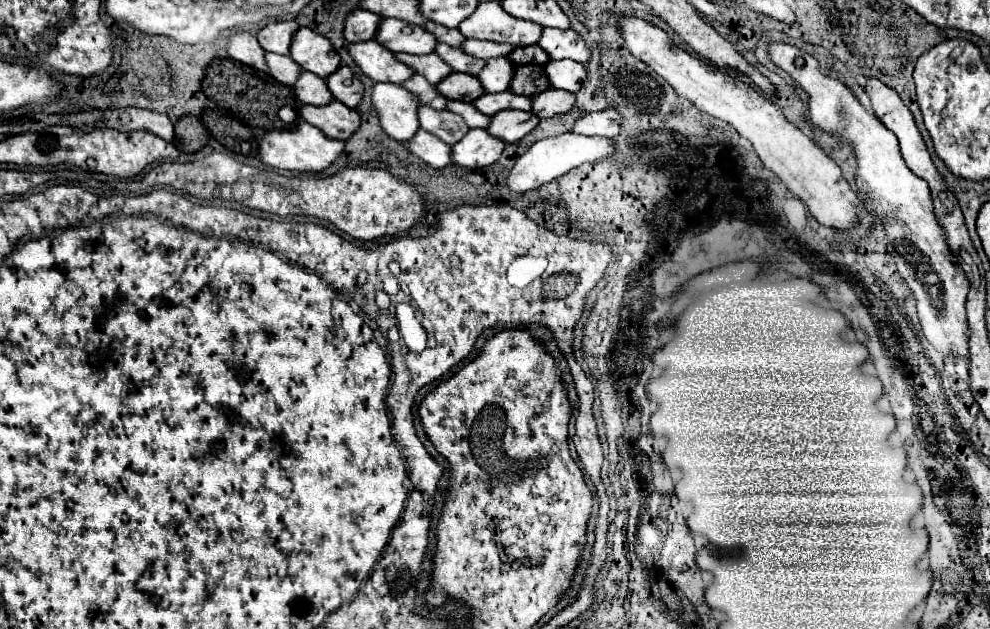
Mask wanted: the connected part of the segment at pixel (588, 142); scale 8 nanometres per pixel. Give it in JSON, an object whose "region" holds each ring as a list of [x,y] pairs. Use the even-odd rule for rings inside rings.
{"region":[[[563,133],[559,137],[537,141],[525,155],[521,155],[513,167],[513,171],[507,177],[507,187],[517,193],[525,193],[531,189],[541,187],[543,183],[549,183],[553,179],[559,179],[573,167],[579,167],[583,163],[593,163],[601,159],[609,159],[615,153],[615,143],[607,137],[585,137],[577,133]]]}

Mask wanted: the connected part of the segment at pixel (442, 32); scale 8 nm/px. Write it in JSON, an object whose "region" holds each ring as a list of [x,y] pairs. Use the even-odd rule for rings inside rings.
{"region":[[[427,21],[427,23],[425,23],[425,29],[427,29],[429,33],[433,33],[433,35],[437,37],[437,41],[447,43],[447,45],[451,45],[451,47],[461,47],[463,41],[465,41],[465,37],[459,33],[459,29],[449,29],[449,27],[439,25],[439,23],[433,23],[433,21]]]}

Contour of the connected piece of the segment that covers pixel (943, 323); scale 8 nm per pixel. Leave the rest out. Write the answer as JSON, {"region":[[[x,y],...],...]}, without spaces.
{"region":[[[771,43],[769,45],[769,55],[773,59],[773,63],[777,67],[781,67],[783,71],[787,71],[795,83],[801,85],[803,91],[807,91],[807,95],[811,97],[809,101],[809,113],[811,113],[811,123],[819,125],[823,131],[837,135],[837,137],[845,137],[855,153],[857,153],[857,187],[867,195],[867,201],[871,203],[873,211],[879,215],[879,221],[883,225],[883,229],[887,231],[887,235],[891,237],[893,243],[893,257],[897,263],[897,269],[901,273],[901,277],[907,281],[907,285],[911,287],[911,291],[917,297],[917,311],[919,311],[919,321],[923,327],[923,333],[927,337],[927,341],[941,353],[945,355],[955,355],[959,359],[963,359],[965,363],[969,363],[969,327],[967,327],[967,313],[965,313],[965,301],[967,301],[967,293],[969,293],[969,279],[965,275],[963,269],[957,267],[955,263],[955,255],[947,243],[947,237],[943,233],[943,227],[939,225],[935,213],[933,213],[933,199],[931,199],[931,191],[925,179],[919,179],[903,161],[901,153],[899,153],[899,145],[897,145],[897,137],[887,131],[885,125],[881,125],[881,121],[875,115],[869,115],[865,111],[865,107],[857,101],[857,97],[837,79],[827,77],[819,71],[819,63],[815,57],[807,55],[805,51],[793,47],[793,45],[785,45],[785,43]]]}

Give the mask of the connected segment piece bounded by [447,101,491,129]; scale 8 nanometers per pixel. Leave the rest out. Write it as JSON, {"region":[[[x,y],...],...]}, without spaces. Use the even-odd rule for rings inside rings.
{"region":[[[449,101],[447,109],[451,109],[453,113],[459,113],[469,127],[487,127],[491,123],[491,117],[481,113],[473,103],[465,103],[465,101]]]}

